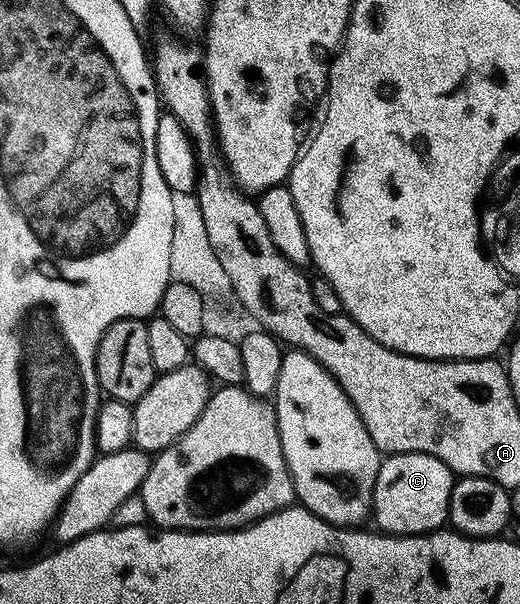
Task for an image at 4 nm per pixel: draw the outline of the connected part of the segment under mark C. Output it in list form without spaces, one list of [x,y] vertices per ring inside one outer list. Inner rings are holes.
[[[417,451],[405,455],[389,455],[378,469],[378,477],[372,490],[371,518],[376,518],[375,526],[381,532],[390,535],[426,535],[430,531],[439,531],[448,523],[453,482],[452,470],[442,461],[438,461],[438,457]]]

